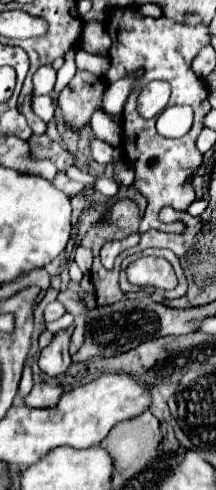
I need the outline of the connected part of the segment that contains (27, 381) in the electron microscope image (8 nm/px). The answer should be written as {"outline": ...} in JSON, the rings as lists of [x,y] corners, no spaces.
{"outline":[[[25,364],[25,368],[23,368],[23,378],[21,378],[21,384],[19,384],[19,394],[17,394],[17,398],[23,398],[23,394],[31,392],[31,388],[33,388],[33,370],[31,370],[31,366],[29,366],[29,364]]]}

